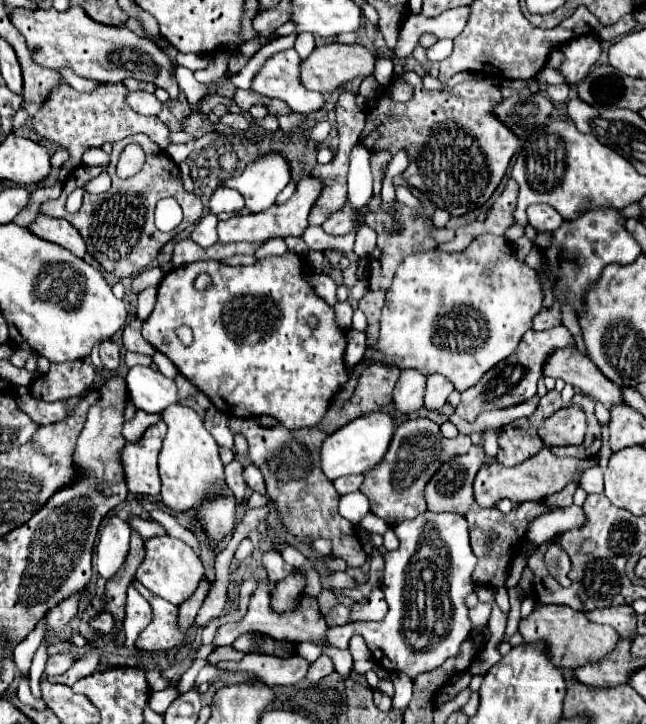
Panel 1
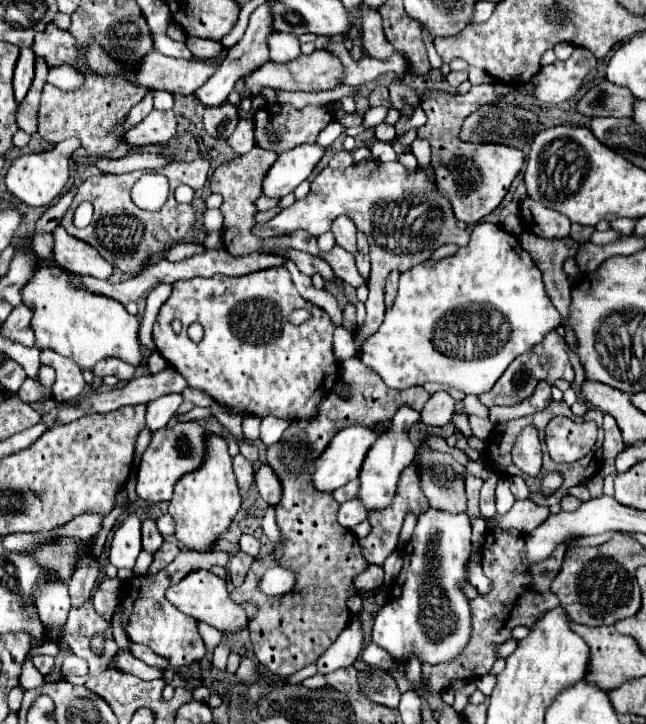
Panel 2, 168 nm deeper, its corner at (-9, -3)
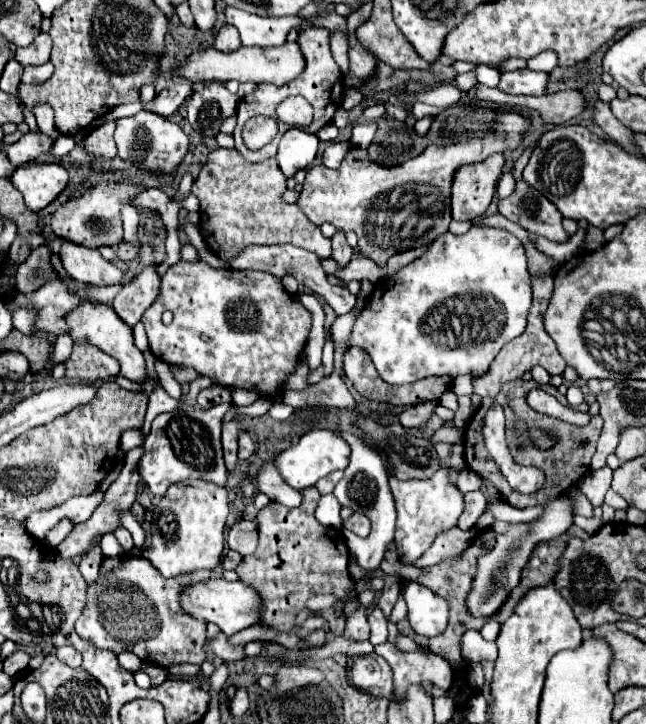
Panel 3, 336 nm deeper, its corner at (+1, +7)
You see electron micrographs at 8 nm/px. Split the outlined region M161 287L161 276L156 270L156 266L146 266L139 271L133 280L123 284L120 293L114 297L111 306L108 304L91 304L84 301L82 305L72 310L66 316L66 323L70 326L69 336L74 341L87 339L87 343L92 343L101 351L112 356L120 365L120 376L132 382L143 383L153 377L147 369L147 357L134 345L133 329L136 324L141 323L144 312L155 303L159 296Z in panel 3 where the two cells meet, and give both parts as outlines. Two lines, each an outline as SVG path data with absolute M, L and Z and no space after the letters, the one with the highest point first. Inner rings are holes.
M146 266L133 280L122 285L120 293L112 302L113 312L130 328L135 329L136 324L141 323L144 312L158 298L160 287L161 276L156 266Z
M84 301L79 308L72 310L72 313L68 313L65 319L70 326L69 336L74 341L87 339L87 343L96 345L101 351L116 359L120 365L119 374L122 378L137 383L143 383L154 378L147 369L145 353L134 345L133 329L125 324L123 320L120 320L116 312L113 312L112 305L108 306L108 304L103 303L95 305L89 301Z

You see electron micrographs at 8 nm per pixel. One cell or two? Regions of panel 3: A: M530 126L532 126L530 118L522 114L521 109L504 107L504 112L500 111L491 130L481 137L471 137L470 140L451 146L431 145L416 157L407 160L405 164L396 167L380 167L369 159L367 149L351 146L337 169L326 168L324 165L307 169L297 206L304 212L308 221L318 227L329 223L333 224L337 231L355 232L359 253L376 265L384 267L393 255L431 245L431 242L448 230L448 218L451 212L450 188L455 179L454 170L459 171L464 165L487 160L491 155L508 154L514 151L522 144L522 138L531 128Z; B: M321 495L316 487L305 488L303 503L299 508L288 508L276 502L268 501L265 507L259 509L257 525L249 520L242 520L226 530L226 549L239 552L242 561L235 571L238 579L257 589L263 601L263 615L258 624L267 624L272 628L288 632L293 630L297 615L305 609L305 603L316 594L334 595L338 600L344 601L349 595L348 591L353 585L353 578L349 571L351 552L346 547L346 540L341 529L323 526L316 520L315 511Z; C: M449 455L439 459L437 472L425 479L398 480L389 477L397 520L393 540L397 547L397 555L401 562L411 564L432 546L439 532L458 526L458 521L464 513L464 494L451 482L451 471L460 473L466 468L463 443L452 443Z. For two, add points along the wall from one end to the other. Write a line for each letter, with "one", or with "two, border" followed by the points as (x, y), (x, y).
A: one
B: two, border (257, 525), (258, 541), (255, 549), (251, 554), (243, 556)
C: one

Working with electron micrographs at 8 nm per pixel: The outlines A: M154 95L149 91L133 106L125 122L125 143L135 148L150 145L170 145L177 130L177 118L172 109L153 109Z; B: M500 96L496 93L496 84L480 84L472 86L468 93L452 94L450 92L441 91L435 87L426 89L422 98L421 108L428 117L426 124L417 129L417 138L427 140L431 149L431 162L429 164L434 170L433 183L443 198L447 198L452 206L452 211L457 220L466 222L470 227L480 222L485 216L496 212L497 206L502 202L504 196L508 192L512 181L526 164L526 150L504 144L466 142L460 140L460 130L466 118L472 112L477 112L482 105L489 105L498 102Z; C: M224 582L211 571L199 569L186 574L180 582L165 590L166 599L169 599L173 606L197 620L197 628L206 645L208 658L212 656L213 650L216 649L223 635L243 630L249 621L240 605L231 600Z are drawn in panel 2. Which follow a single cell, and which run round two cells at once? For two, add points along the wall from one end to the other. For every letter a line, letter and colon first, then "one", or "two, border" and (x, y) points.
A: two, border (152, 108), (139, 121), (126, 132)
B: one
C: two, border (197, 621), (205, 621), (223, 634)

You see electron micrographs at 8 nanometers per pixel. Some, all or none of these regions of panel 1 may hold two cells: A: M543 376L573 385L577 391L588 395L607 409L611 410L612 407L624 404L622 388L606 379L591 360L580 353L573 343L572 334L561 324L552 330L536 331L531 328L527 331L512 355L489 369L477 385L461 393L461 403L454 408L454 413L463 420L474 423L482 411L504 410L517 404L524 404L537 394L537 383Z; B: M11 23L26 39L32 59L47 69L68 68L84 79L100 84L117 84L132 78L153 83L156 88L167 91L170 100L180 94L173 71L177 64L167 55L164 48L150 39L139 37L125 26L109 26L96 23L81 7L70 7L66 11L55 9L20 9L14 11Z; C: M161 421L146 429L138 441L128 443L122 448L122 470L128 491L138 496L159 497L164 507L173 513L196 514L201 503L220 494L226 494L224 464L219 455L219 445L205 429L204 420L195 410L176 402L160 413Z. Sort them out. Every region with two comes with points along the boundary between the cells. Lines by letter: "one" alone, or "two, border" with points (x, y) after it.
A: two, border (572, 343), (559, 347), (545, 360), (543, 365), (544, 375)
B: one
C: two, border (162, 419), (167, 428), (157, 460), (157, 470), (161, 483), (159, 496)

